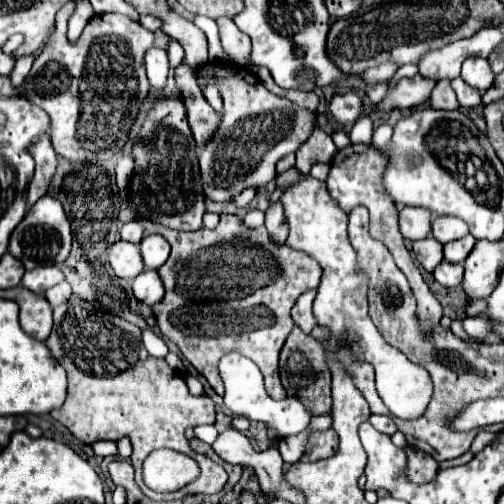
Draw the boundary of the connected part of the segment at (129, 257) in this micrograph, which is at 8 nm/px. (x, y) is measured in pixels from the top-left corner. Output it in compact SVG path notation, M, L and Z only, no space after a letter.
M118 241L108 249L108 261L120 279L134 279L144 271L140 247L128 241Z

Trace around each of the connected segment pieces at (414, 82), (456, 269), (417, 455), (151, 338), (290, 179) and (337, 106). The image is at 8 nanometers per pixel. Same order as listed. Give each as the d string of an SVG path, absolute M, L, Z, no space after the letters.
M414 75L412 79L404 77L404 79L398 81L398 85L394 89L388 91L388 95L380 103L380 107L384 111L390 111L392 107L398 107L398 109L418 107L418 105L422 105L424 101L430 99L434 85L436 85L436 81L424 79L422 75Z
M442 261L442 263L432 271L432 275L434 275L434 279L436 279L442 287L456 287L456 285L462 283L464 267Z
M407 446L405 451L408 455L408 477L414 483L426 483L436 475L438 463L432 455L410 446Z
M144 329L144 331L142 331L142 343L144 343L146 351L148 351L152 357L166 357L166 353L168 353L166 343L164 343L162 337L158 337L154 331Z
M288 169L288 171L284 171L284 173L280 173L278 177L276 177L276 187L284 187L284 185L292 185L292 183L296 183L300 179L300 173L298 173L298 169Z
M346 93L346 95L334 95L332 103L330 103L330 113L334 115L336 121L340 123L354 123L360 115L360 97L354 93Z

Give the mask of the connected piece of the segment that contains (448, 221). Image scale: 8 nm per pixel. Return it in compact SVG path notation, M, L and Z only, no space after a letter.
M434 217L432 221L432 235L442 245L462 239L466 233L468 233L468 225L458 217Z

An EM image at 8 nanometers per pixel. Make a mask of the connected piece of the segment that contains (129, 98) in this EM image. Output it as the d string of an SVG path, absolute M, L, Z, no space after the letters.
M118 13L94 15L76 43L70 43L66 33L50 33L44 49L34 59L34 65L24 81L24 89L28 101L42 107L52 119L50 141L54 151L72 163L104 163L118 155L128 141L130 127L136 121L144 99L150 93L148 77L144 71L144 55L150 47L168 49L168 45L170 35L166 35L164 31L152 33L130 17Z

